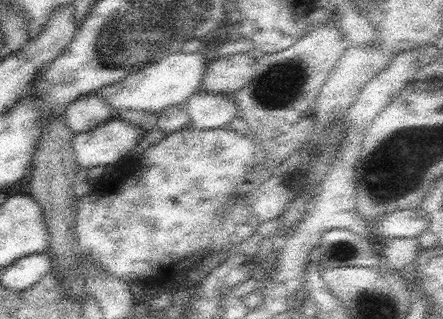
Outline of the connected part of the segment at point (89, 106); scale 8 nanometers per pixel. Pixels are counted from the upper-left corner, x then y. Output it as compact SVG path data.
M93 92L69 103L64 115L67 126L75 134L81 134L105 124L113 116L118 116L118 113L107 100L103 100L102 96Z

